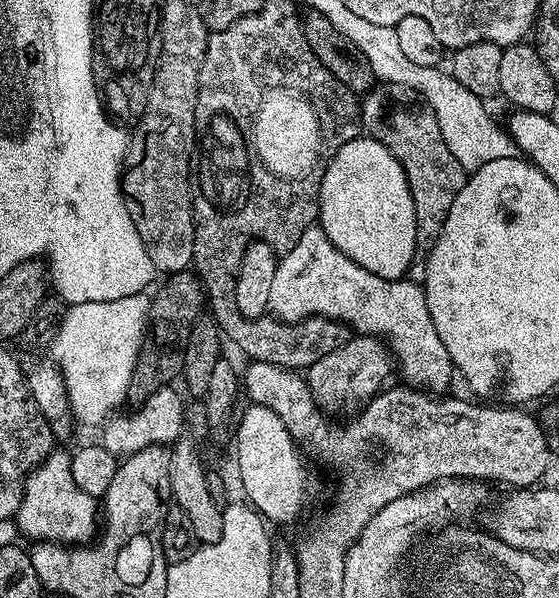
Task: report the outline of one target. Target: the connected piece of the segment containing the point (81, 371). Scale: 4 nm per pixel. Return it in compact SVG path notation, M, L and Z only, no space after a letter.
M147 293L129 294L122 300L69 305L50 343L51 361L64 378L73 419L84 426L103 427L128 397L130 376L148 328Z

